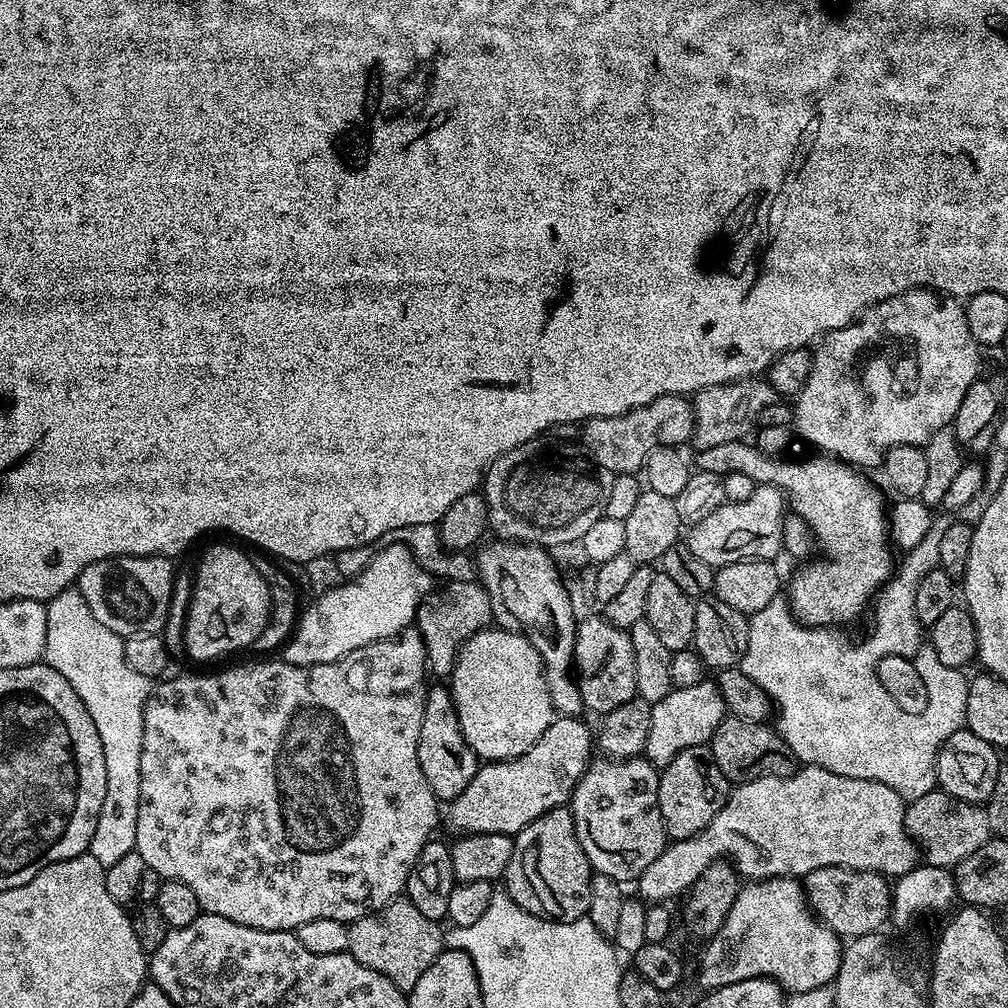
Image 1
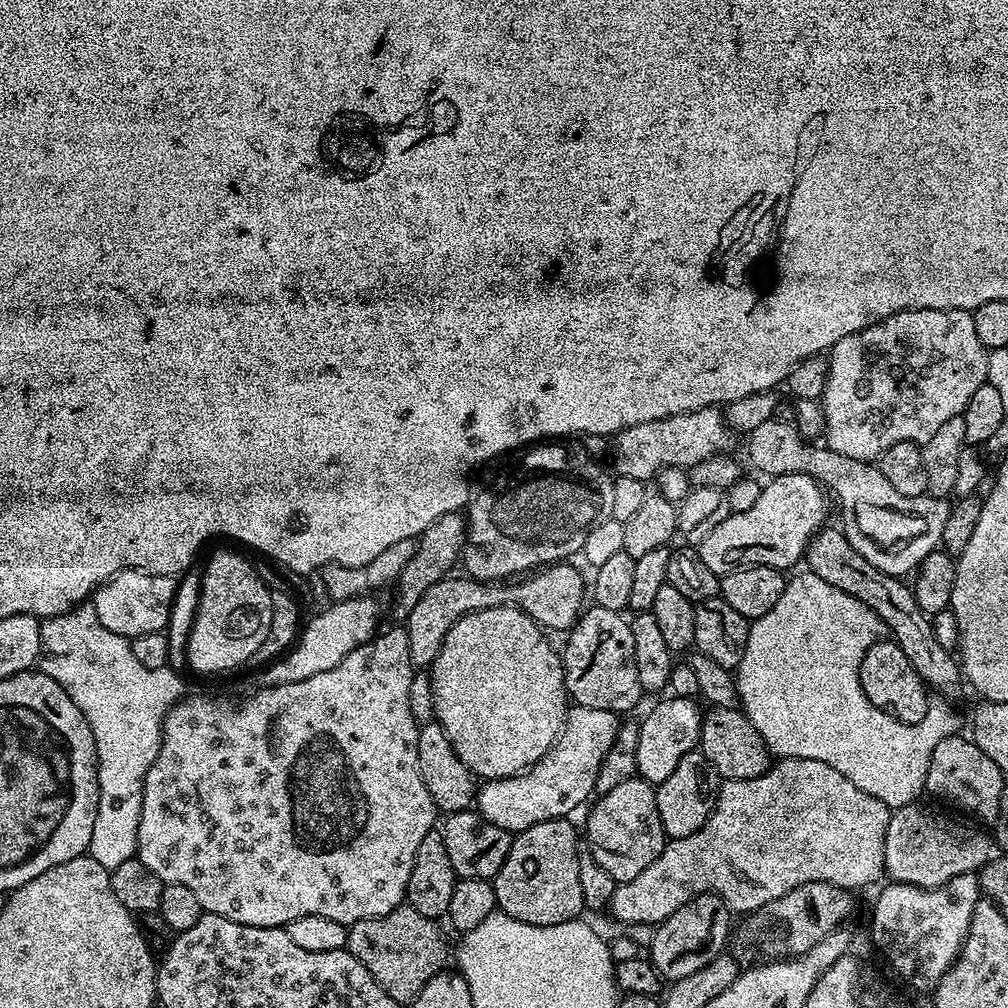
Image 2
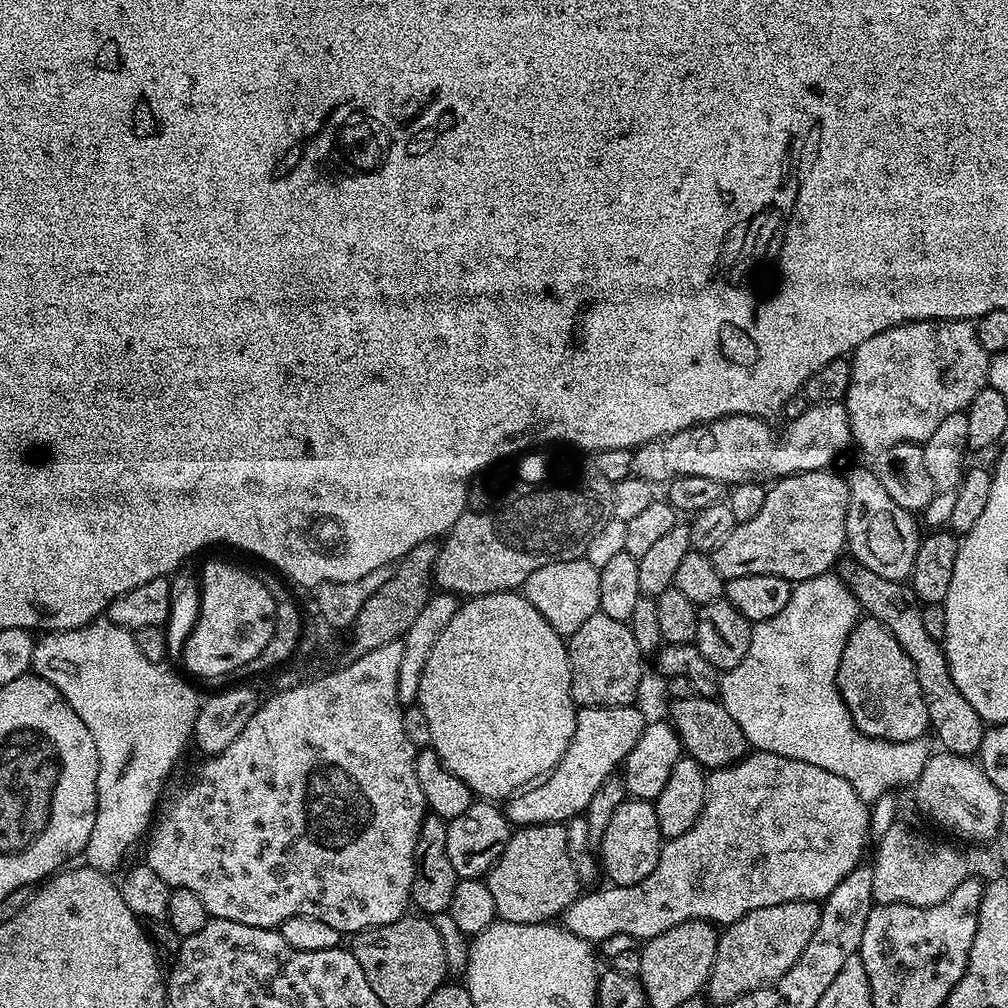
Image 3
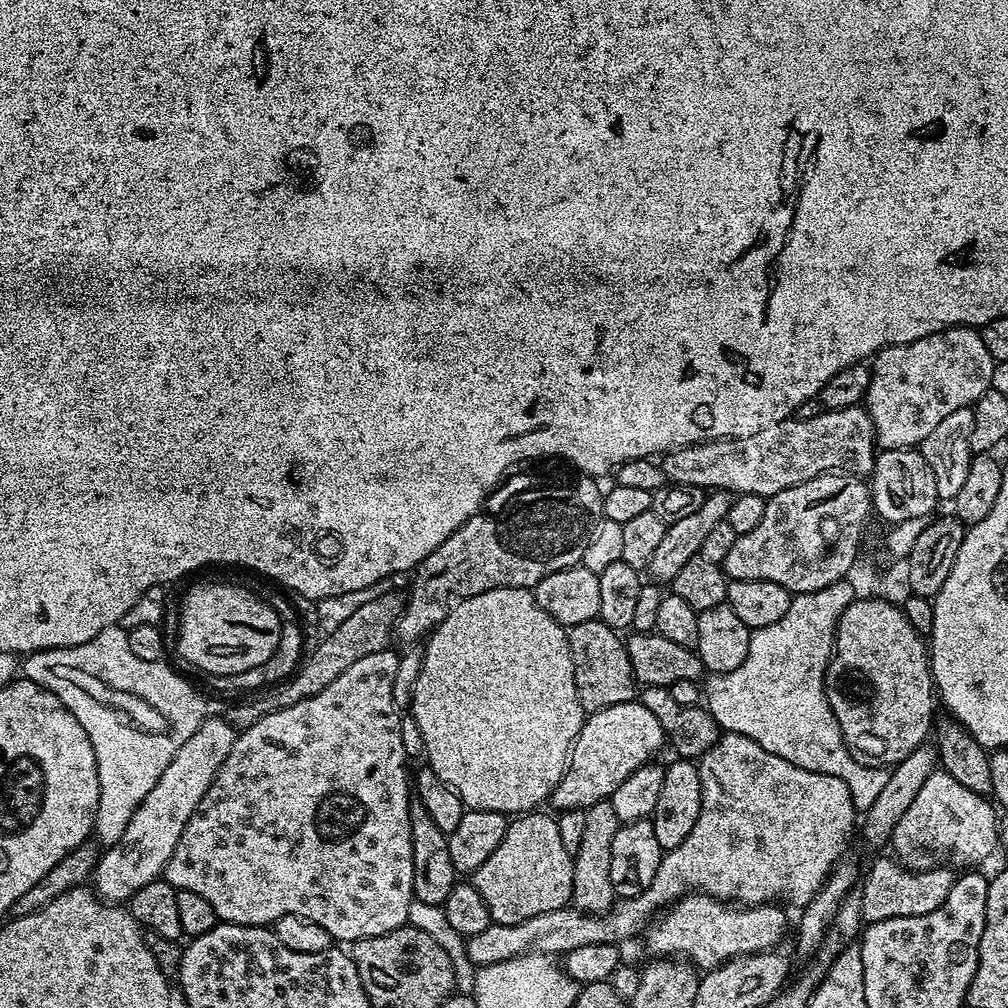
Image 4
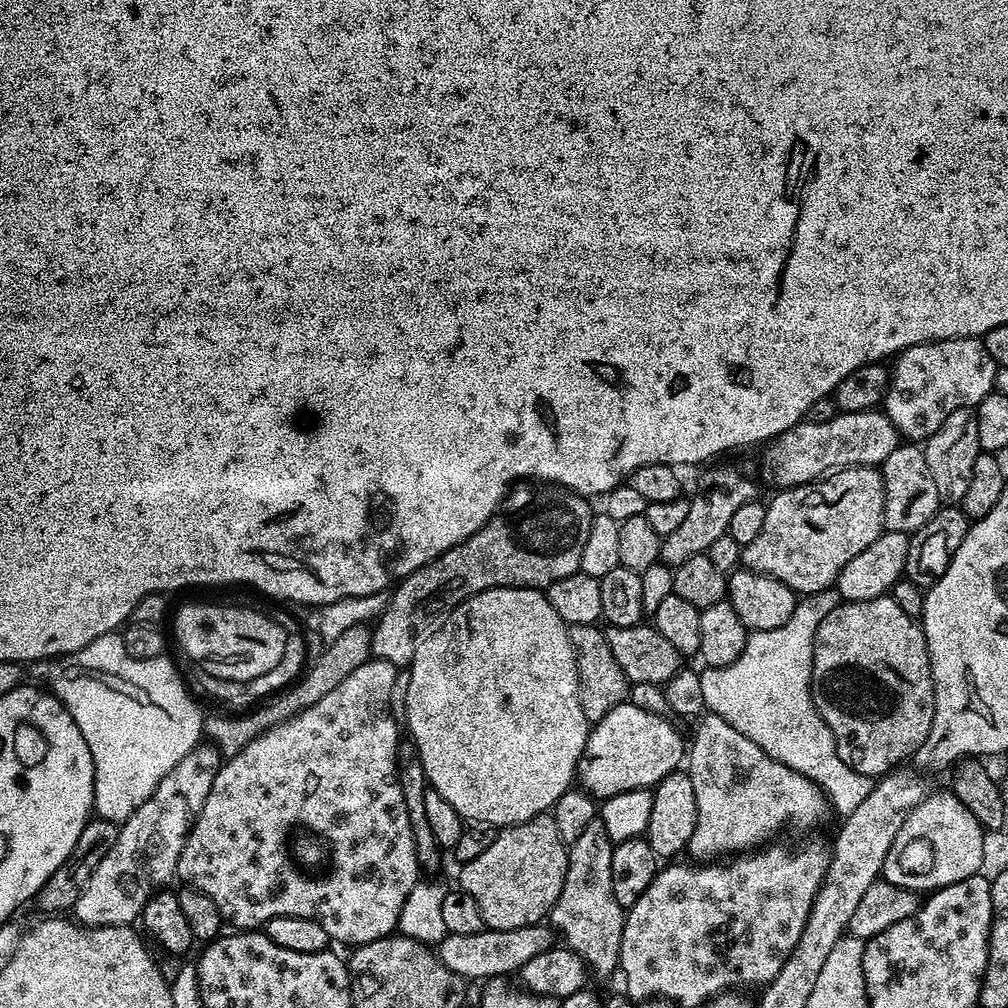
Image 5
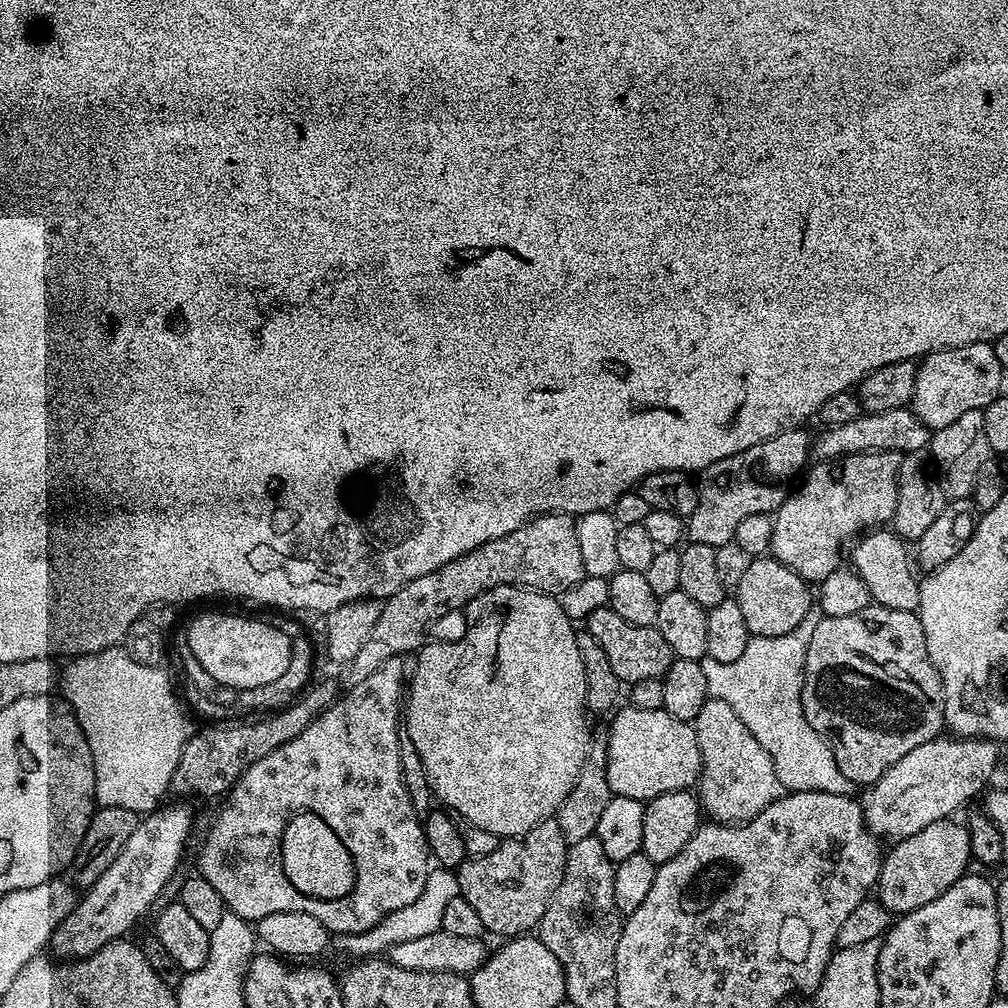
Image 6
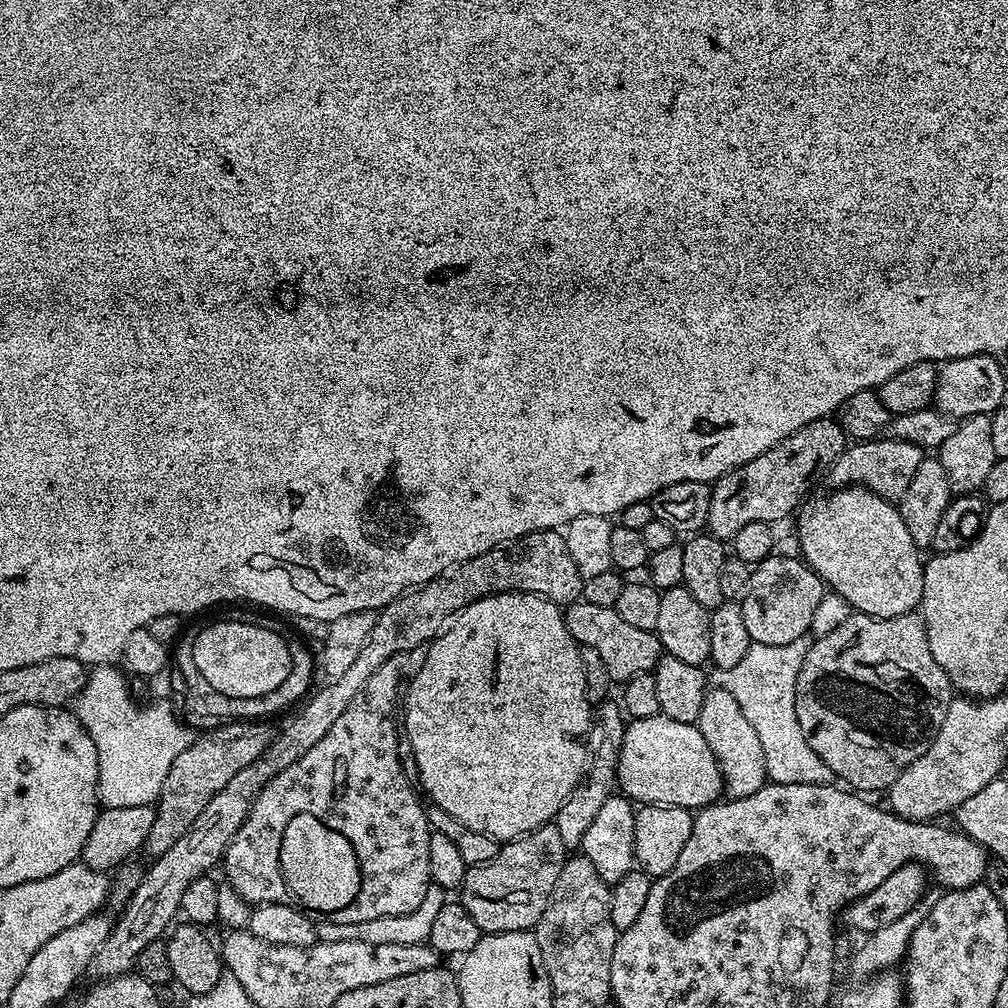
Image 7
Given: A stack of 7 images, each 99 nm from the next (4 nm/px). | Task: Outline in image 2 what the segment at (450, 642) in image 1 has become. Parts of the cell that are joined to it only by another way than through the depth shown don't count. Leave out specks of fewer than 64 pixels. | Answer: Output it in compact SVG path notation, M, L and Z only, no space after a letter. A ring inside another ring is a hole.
M450 574L430 586L419 598L417 605L405 617L404 627L410 643L410 658L413 667L431 667L432 660L441 649L445 634L460 616L478 610L500 608L506 606L506 587L504 584L475 580L469 576Z

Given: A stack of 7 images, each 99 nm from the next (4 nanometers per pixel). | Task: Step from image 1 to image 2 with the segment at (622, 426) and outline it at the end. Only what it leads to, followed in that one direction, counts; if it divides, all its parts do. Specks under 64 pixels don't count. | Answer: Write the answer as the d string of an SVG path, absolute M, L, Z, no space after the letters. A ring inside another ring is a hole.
M719 407L703 408L677 416L667 416L654 422L642 422L617 432L610 448L610 461L616 467L616 476L638 478L648 482L660 475L664 468L678 467L685 470L694 467L711 456L729 451L733 433Z

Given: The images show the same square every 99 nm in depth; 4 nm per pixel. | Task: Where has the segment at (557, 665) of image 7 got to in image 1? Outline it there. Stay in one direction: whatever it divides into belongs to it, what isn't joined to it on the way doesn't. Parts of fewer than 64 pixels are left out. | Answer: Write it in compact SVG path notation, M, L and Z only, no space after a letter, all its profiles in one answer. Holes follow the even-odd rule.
M489 626L474 634L461 646L450 682L458 726L481 761L516 760L546 734L553 722L544 663L520 632Z

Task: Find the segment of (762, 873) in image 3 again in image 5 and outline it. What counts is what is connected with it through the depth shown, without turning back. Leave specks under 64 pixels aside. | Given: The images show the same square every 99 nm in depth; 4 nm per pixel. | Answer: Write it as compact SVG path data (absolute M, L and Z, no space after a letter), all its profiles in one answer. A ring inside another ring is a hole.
M711 714L699 717L696 733L690 736L686 771L694 782L698 822L686 849L700 862L720 858L723 852L743 854L771 841L789 824L792 828L816 828L830 812L824 791L802 774L782 766L762 746L738 734L730 722ZM543 923L531 924L518 930L494 930L485 928L478 934L454 934L453 932L441 935L438 955L442 963L454 974L463 976L465 981L484 980L493 978L508 978L519 971L530 958L542 954L548 948L553 947L554 932L551 927Z

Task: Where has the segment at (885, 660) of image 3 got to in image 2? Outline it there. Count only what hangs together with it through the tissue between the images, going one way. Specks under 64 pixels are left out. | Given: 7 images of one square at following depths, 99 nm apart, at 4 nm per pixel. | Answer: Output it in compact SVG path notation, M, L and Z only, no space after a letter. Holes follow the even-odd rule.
M883 638L868 648L860 667L860 685L872 705L888 712L895 720L900 720L903 724L917 724L926 718L930 701L929 689L914 666L910 666L910 658L902 654L895 640Z

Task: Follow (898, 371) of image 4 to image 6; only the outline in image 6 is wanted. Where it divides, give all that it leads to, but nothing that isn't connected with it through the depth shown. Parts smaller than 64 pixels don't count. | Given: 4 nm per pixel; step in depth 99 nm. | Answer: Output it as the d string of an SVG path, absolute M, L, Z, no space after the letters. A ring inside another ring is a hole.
M991 343L943 348L923 357L916 366L916 381L911 410L930 430L950 426L966 410L982 410L1001 395L1000 383L1006 376Z

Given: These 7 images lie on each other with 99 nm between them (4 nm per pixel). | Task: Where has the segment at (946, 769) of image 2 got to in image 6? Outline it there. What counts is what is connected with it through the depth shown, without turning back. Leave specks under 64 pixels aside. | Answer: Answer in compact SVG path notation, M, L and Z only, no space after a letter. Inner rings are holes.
M955 819L930 822L918 834L905 840L895 841L887 849L880 865L878 899L892 914L903 914L934 902L947 888L954 886L960 876L969 871L972 860L968 829L963 823L955 824Z

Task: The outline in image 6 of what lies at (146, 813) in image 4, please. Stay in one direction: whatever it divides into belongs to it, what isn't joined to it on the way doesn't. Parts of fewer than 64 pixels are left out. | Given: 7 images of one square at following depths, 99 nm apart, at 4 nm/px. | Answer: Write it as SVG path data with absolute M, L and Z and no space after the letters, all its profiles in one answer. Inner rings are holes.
M180 804L173 808L163 808L147 813L139 821L114 862L75 901L73 911L53 931L50 948L60 958L83 958L102 950L102 946L127 937L128 931L148 911L153 911L152 903L171 880L180 862L180 855L184 852L184 843L192 832L190 809Z

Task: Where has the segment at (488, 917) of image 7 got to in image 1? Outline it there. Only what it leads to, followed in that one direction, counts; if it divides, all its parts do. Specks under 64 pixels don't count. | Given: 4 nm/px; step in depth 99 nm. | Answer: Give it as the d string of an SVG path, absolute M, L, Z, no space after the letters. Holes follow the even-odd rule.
M567 807L551 808L543 812L534 822L517 832L514 837L514 854L510 854L510 866L506 866L502 877L503 891L507 892L522 910L543 920L560 920L570 924L573 920L587 917L590 906L590 882L594 875L592 863L586 858L574 830L574 818Z

